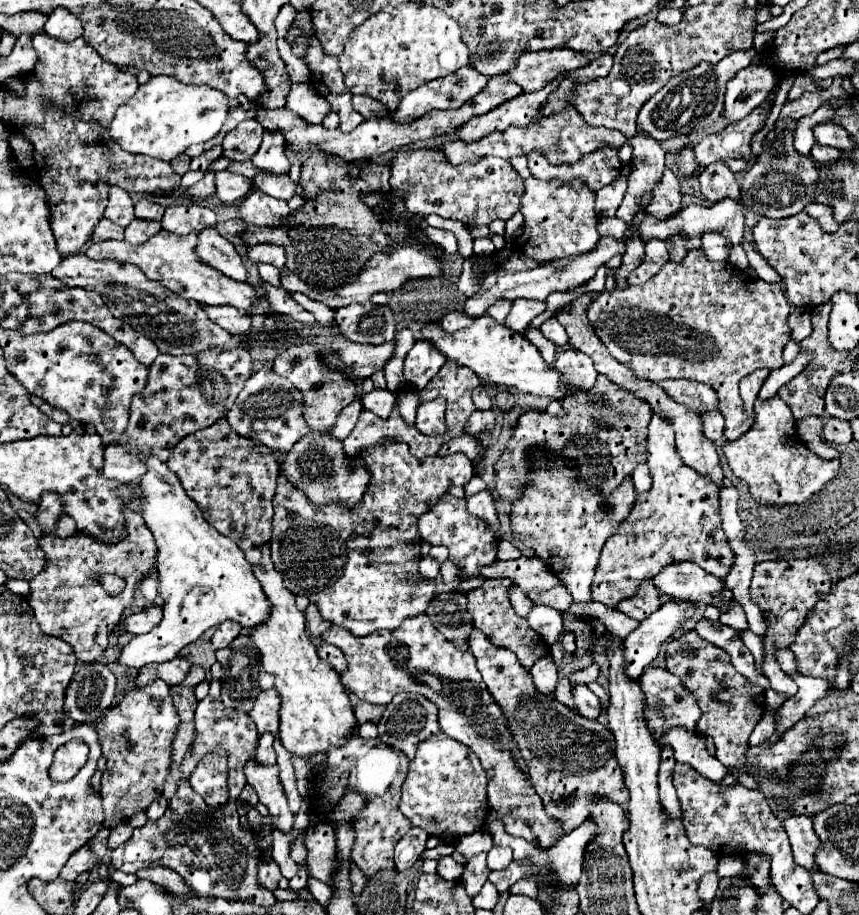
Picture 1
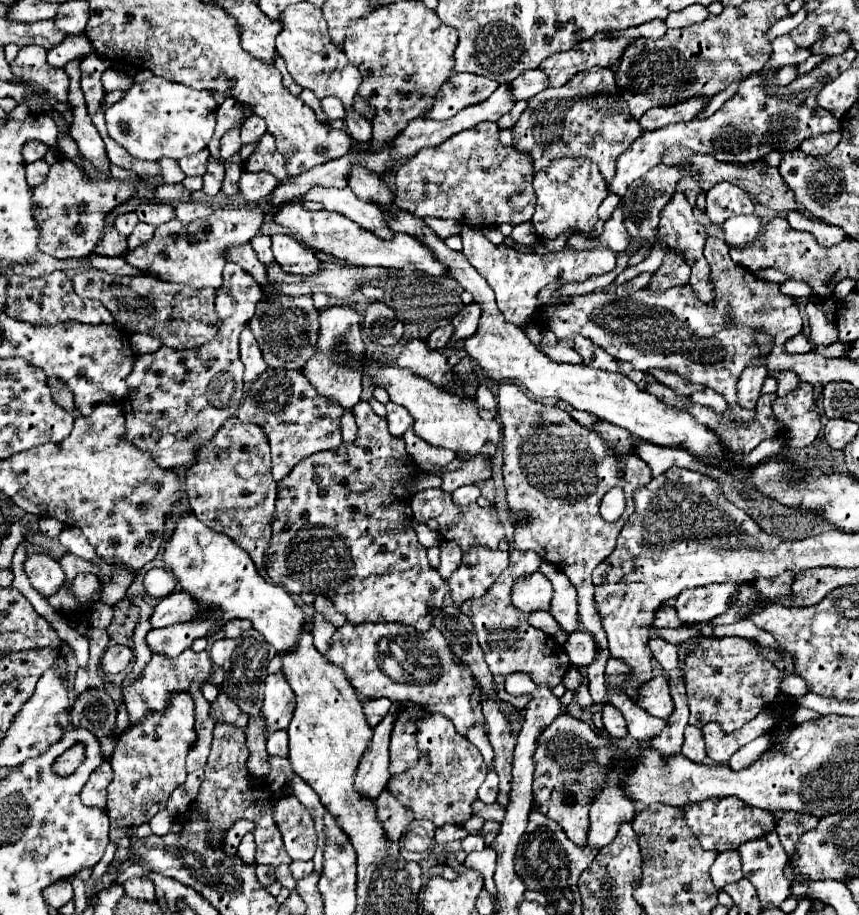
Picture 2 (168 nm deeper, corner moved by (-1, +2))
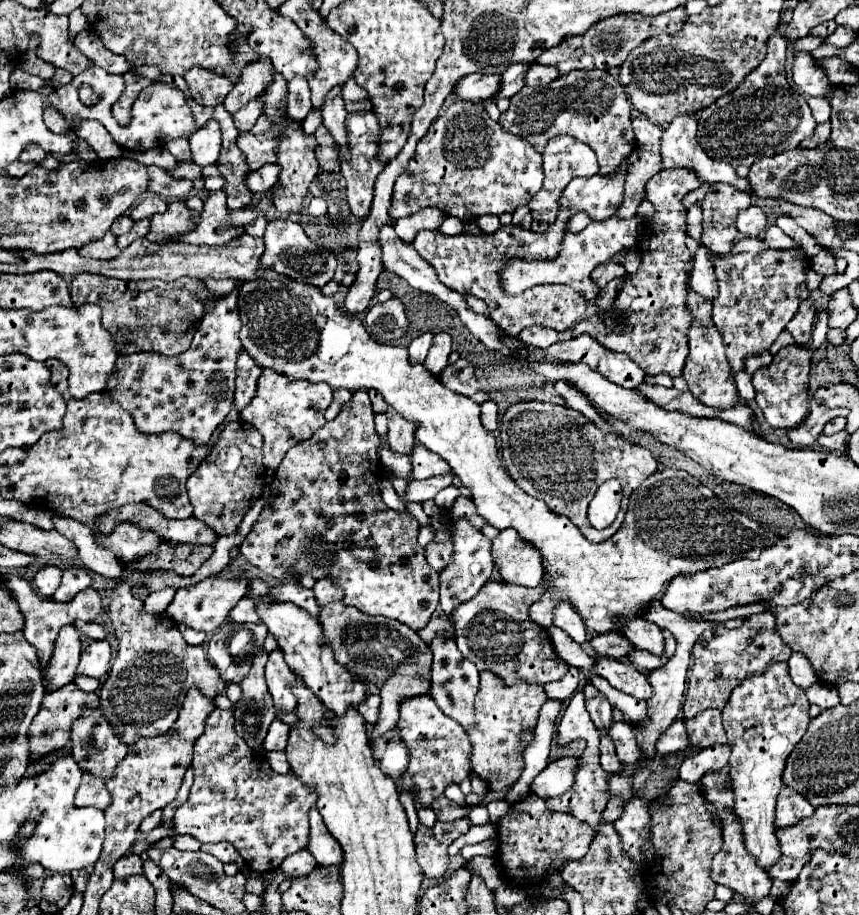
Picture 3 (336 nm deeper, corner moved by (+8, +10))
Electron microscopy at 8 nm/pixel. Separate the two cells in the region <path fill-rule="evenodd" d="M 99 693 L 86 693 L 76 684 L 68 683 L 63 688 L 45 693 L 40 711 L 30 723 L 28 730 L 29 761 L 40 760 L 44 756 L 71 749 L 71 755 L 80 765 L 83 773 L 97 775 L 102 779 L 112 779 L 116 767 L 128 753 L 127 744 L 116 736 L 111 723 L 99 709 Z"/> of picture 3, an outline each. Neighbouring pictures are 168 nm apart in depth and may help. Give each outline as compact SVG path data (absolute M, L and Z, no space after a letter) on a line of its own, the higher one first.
M74 682L68 683L56 691L45 693L40 711L36 714L32 723L30 723L28 730L29 761L40 760L44 756L70 748L70 735L73 723L76 722L76 719L80 719L85 707L99 707L99 702L98 692L86 693L79 689Z
M85 707L80 719L76 719L71 728L70 749L72 757L80 765L83 773L97 775L105 779L106 782L115 775L116 767L128 753L128 747L120 740L119 736L116 736L111 723L107 722L103 710L100 710L99 707Z

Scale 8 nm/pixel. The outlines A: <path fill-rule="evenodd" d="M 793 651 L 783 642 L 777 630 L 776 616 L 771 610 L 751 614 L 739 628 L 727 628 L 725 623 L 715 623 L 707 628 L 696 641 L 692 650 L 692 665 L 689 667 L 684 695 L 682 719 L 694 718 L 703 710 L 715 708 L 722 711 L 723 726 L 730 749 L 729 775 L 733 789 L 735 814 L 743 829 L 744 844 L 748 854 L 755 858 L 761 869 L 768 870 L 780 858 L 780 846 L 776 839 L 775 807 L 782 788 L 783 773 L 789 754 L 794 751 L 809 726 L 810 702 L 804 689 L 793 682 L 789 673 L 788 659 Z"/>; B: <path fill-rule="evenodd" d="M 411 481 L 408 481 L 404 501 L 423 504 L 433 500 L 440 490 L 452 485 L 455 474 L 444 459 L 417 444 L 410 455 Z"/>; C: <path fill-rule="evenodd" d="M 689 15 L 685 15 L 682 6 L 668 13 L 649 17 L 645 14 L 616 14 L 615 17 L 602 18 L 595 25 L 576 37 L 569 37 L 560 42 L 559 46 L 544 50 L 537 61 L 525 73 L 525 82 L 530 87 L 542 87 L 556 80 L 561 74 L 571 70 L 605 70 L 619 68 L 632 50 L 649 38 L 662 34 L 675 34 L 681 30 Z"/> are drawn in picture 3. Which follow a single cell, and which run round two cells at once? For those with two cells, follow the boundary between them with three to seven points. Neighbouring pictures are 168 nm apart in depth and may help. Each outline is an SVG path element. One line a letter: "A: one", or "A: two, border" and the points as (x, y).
A: two, border (786, 663), (784, 661), (772, 661), (763, 670), (751, 672), (731, 692), (722, 710)
B: two, border (452, 473), (432, 475), (424, 479), (411, 481)
C: two, border (536, 62), (552, 65), (561, 73)

